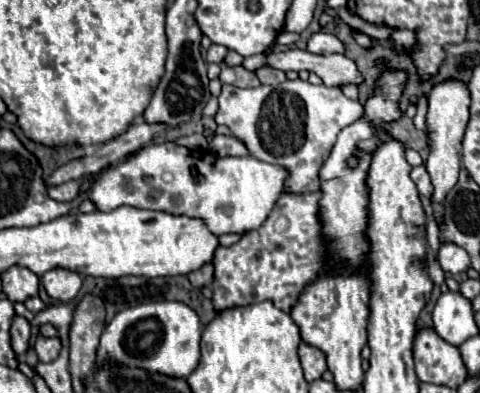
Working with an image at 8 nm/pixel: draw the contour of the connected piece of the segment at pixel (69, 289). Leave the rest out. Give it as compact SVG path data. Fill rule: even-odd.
M54 268L40 276L40 284L52 300L72 302L82 286L82 276L64 268Z

